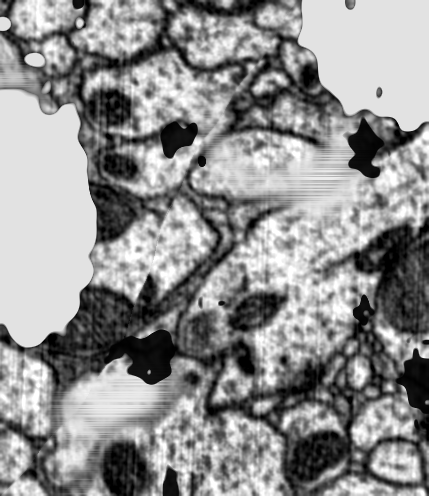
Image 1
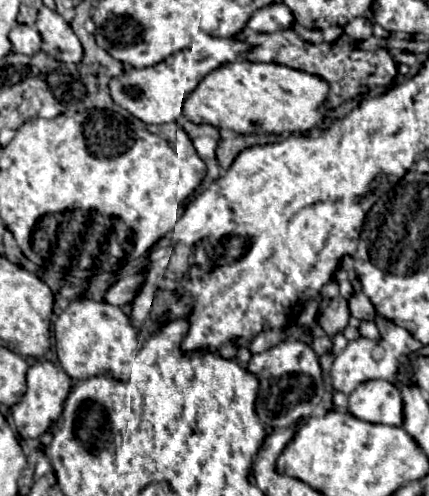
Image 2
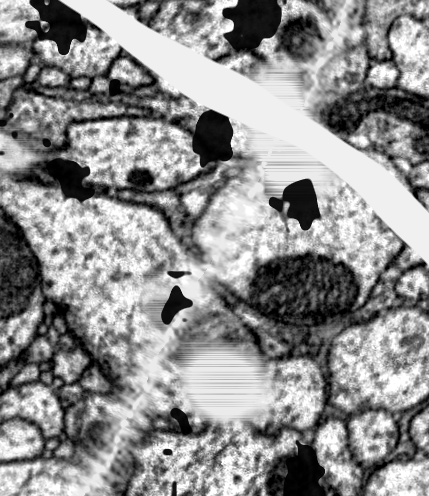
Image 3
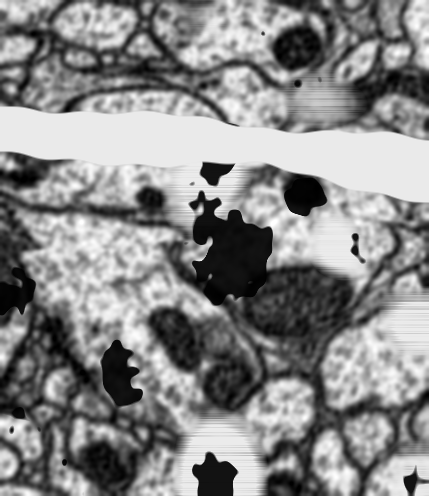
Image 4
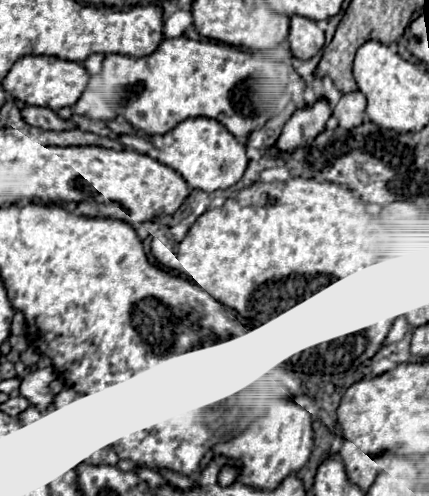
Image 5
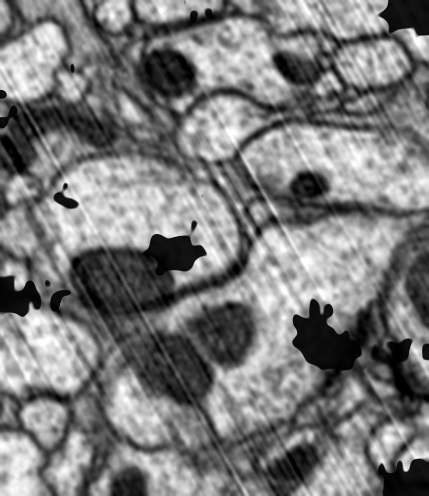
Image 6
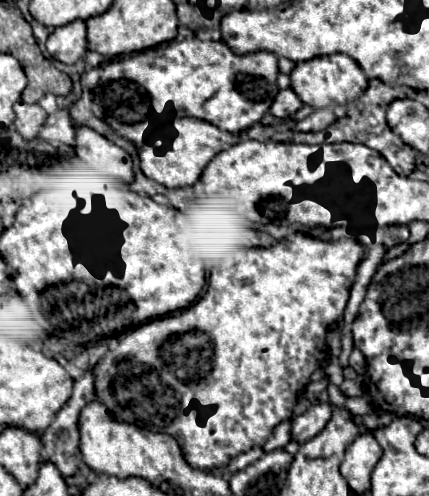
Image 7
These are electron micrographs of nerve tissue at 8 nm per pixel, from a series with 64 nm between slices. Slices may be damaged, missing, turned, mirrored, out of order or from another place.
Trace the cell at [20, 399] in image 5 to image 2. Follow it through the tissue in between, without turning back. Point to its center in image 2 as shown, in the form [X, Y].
[323, 345]

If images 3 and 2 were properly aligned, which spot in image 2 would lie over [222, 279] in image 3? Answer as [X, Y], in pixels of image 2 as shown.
[161, 232]

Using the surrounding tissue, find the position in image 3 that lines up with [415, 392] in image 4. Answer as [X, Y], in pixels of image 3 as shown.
[416, 398]

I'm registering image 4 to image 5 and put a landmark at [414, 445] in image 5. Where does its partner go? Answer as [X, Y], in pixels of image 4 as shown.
[392, 401]

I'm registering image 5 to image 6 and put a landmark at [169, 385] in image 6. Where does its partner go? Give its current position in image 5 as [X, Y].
[242, 427]

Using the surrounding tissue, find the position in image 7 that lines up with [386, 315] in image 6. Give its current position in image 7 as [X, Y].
[352, 331]

